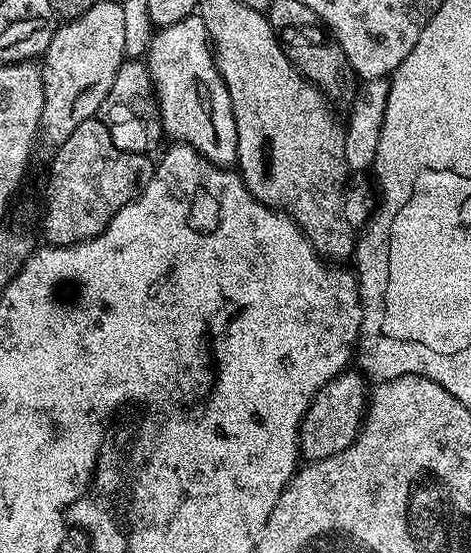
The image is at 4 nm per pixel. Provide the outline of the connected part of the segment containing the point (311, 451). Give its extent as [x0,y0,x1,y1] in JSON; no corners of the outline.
[299,371,367,462]

